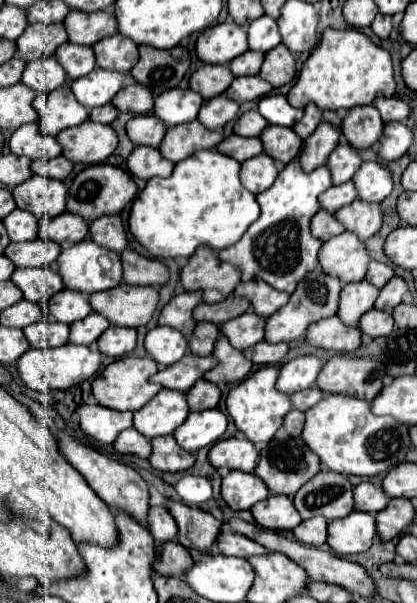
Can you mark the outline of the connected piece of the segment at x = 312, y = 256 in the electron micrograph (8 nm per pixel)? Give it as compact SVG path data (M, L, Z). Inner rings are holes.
M298 160L286 164L276 182L256 196L260 204L260 218L250 224L244 236L218 252L218 256L242 270L242 280L264 280L276 290L292 294L296 284L318 266L318 252L322 242L310 232L310 220L320 210L318 196L332 186L332 174L328 166L320 166L314 172L304 172Z

